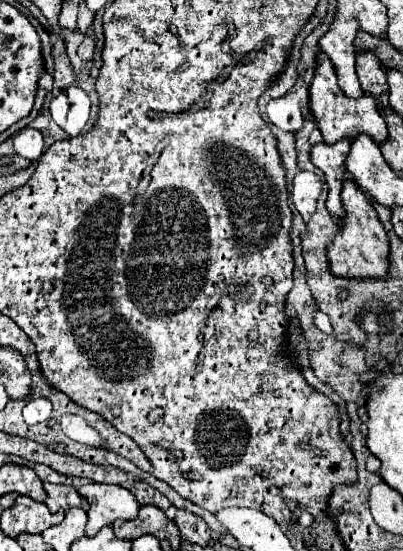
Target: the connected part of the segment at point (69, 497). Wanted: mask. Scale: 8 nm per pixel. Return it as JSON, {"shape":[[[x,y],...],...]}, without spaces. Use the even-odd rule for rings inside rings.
{"shape":[[[43,483],[45,491],[47,491],[47,499],[45,499],[45,505],[51,509],[51,511],[67,511],[71,507],[81,507],[87,511],[87,499],[81,497],[77,493],[75,487],[71,485],[53,485],[53,483]]]}

